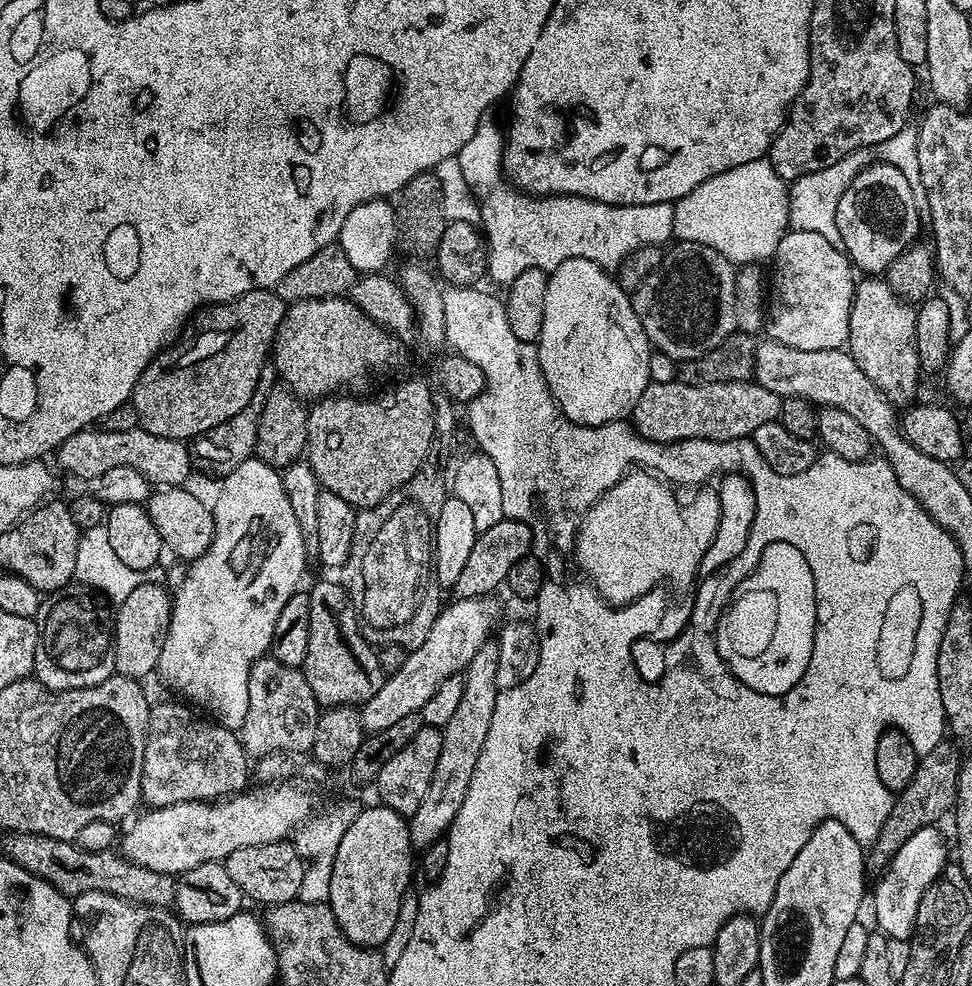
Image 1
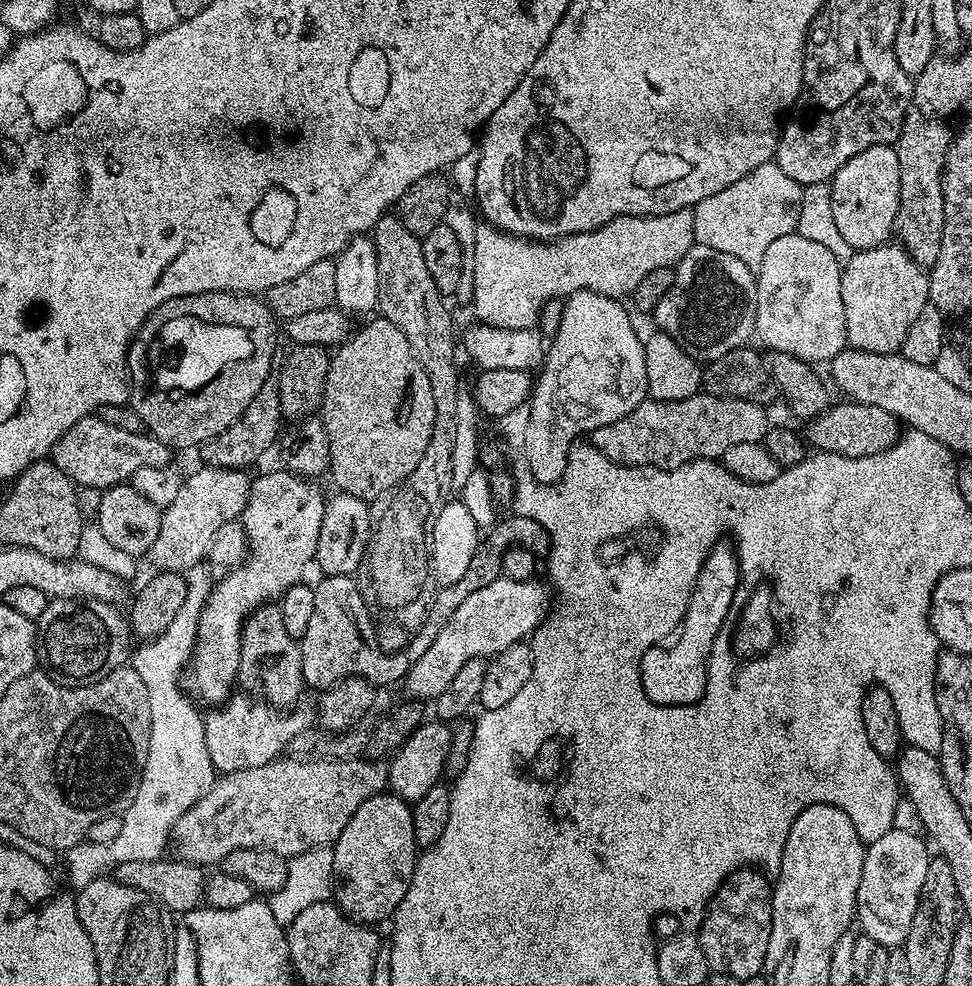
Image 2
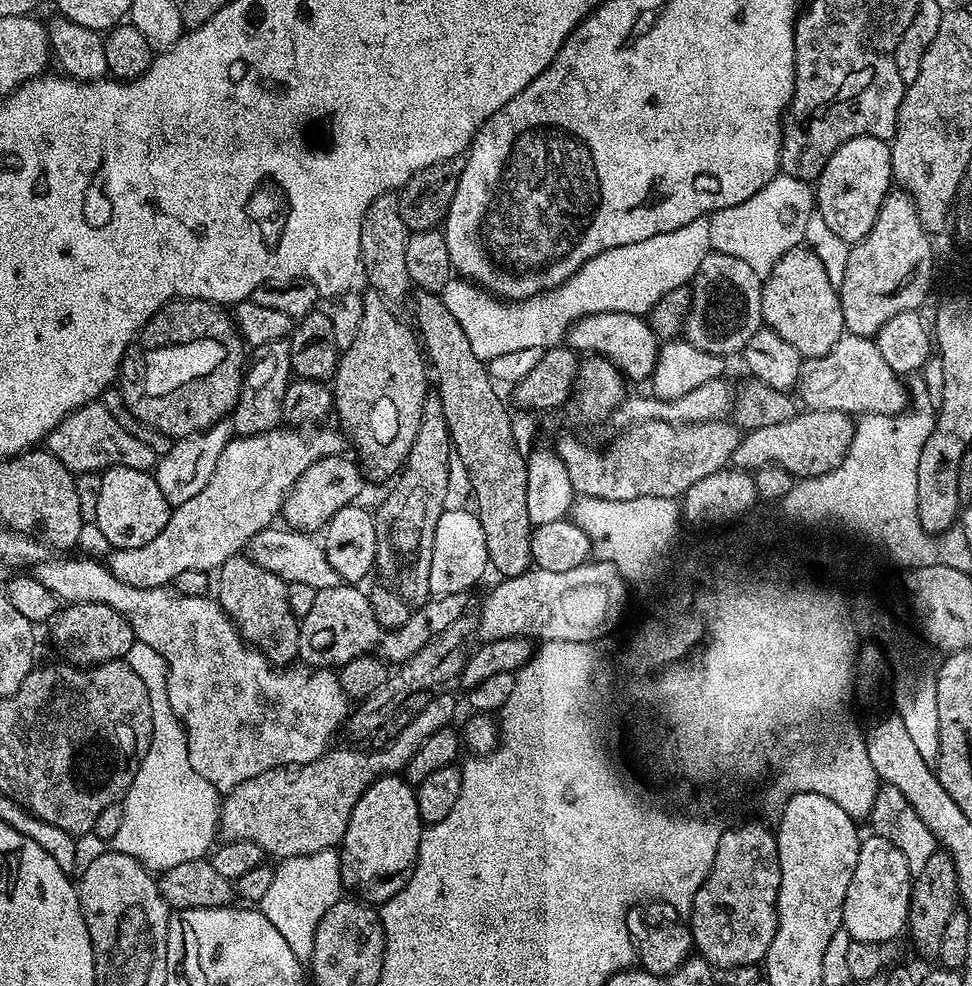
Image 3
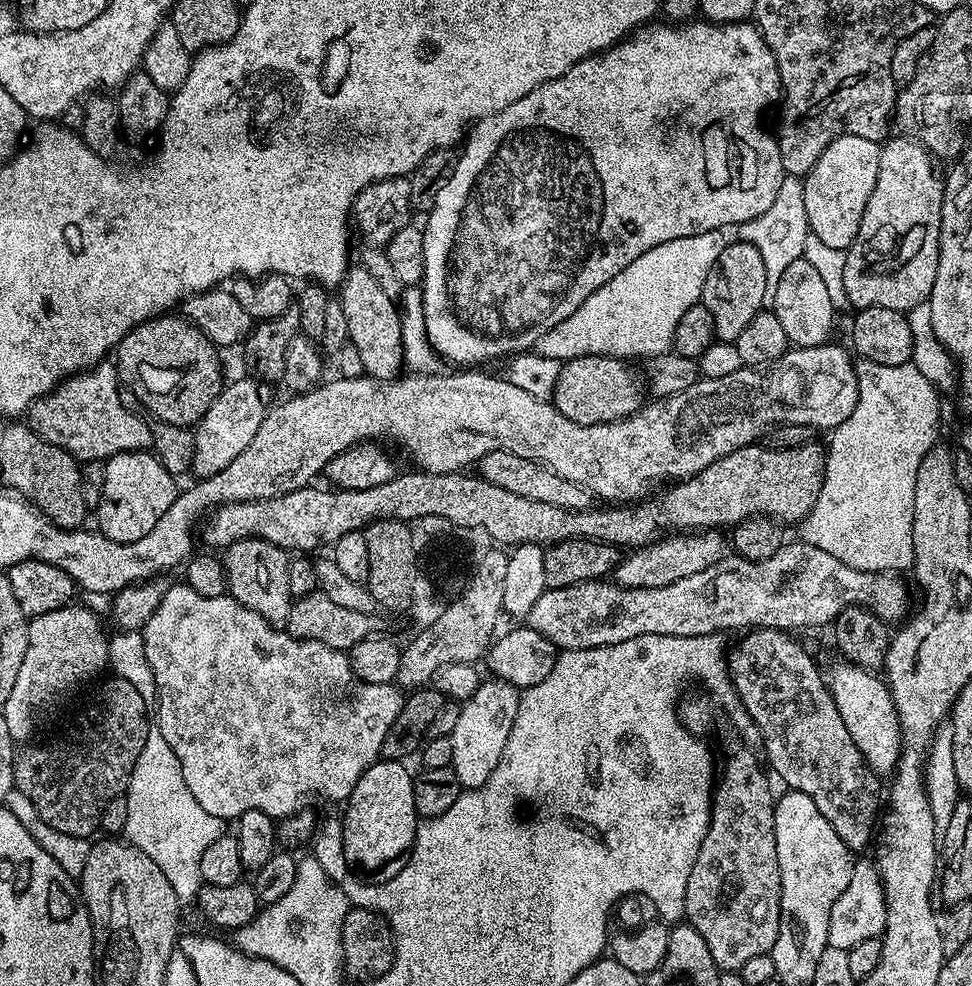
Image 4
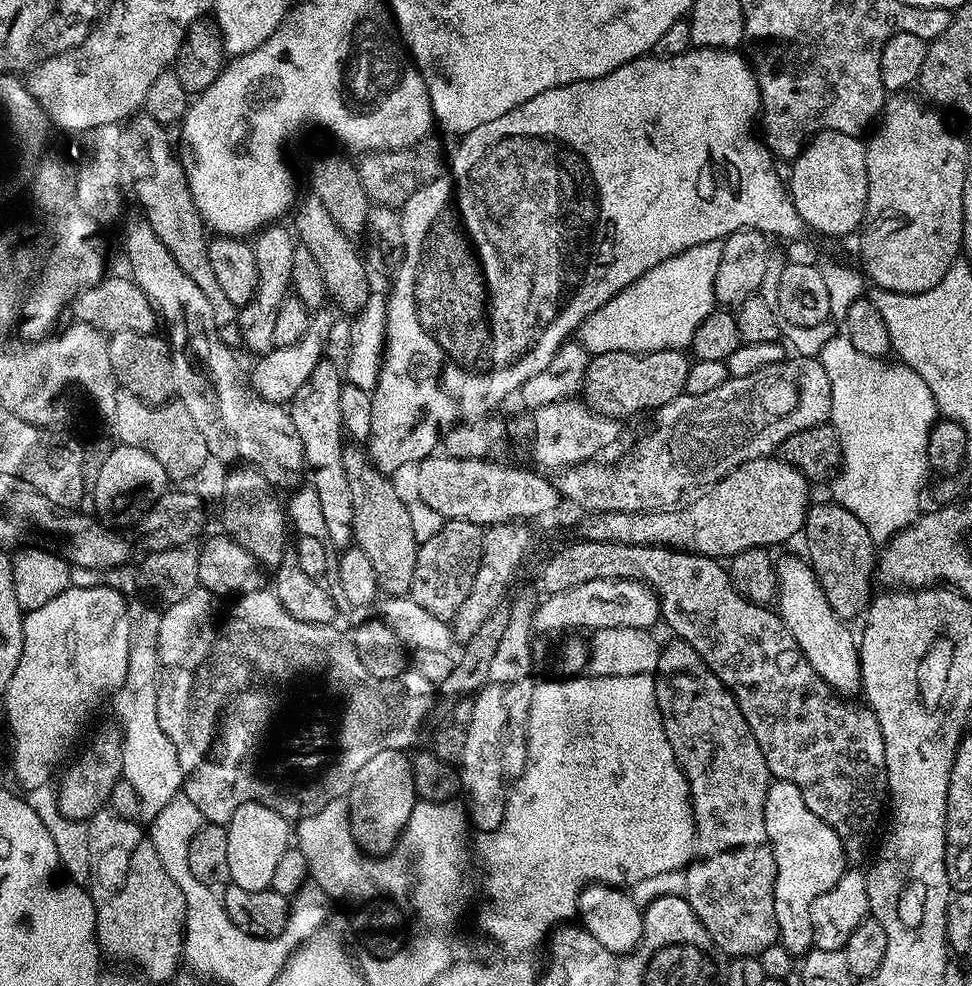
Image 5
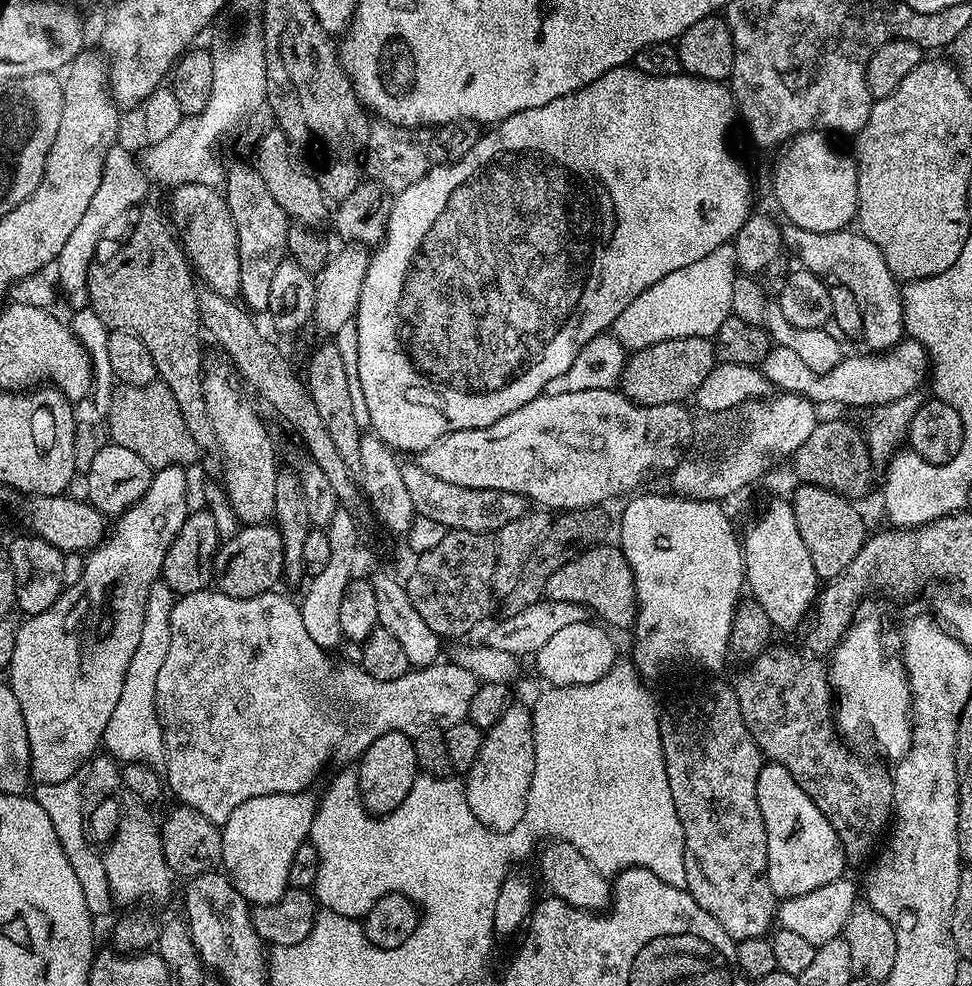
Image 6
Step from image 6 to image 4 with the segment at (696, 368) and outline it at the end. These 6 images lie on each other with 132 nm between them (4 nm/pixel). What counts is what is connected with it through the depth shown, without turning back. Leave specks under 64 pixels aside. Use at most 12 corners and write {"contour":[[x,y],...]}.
{"contour":[[614,356],[565,360],[551,403],[582,426],[645,407],[646,384]]}

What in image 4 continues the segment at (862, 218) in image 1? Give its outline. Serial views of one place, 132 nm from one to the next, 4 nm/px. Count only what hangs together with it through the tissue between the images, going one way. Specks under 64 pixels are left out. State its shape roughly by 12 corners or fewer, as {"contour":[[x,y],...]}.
{"contour":[[839,136],[803,177],[809,233],[846,250],[881,145]]}

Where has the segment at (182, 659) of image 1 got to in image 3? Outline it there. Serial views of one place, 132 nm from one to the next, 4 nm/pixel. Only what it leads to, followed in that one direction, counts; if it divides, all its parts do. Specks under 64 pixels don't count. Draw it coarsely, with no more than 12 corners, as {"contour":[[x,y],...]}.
{"contour":[[347,455],[324,456],[288,491],[282,520],[316,534],[366,477]]}

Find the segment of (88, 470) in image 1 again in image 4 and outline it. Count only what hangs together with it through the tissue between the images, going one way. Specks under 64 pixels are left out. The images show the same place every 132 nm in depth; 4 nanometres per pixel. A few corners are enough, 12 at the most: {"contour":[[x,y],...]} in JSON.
{"contour":[[115,363],[61,380],[28,407],[38,438],[78,462],[151,449]]}

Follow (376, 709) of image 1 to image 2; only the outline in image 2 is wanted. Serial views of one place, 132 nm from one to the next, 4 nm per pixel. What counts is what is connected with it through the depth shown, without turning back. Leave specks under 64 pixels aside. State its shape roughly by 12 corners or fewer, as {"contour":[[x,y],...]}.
{"contour":[[533,578],[470,594],[406,677],[435,701],[466,662],[531,637],[550,611]]}

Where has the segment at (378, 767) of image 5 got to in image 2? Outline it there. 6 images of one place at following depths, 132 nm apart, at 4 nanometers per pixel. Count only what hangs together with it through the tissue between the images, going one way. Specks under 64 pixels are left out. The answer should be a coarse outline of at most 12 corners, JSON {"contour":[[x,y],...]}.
{"contour":[[366,798],[333,847],[335,904],[387,921],[417,859],[409,801]]}

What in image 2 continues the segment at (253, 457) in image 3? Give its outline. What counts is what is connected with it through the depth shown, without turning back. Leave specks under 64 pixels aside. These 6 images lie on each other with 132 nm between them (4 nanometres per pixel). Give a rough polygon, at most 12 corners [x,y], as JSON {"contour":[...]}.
{"contour":[[200,466],[163,509],[153,569],[184,572],[248,505],[239,468]]}

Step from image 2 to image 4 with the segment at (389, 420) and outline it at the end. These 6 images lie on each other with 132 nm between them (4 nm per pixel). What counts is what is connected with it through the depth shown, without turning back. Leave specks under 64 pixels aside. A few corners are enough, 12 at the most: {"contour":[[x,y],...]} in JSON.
{"contour":[[349,267],[338,299],[365,373],[405,367],[397,301],[370,270]]}

